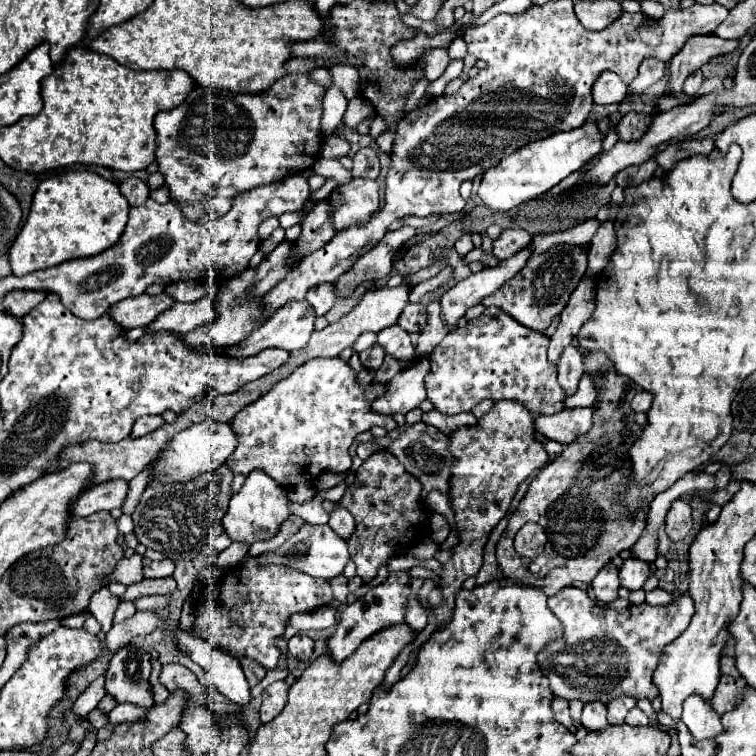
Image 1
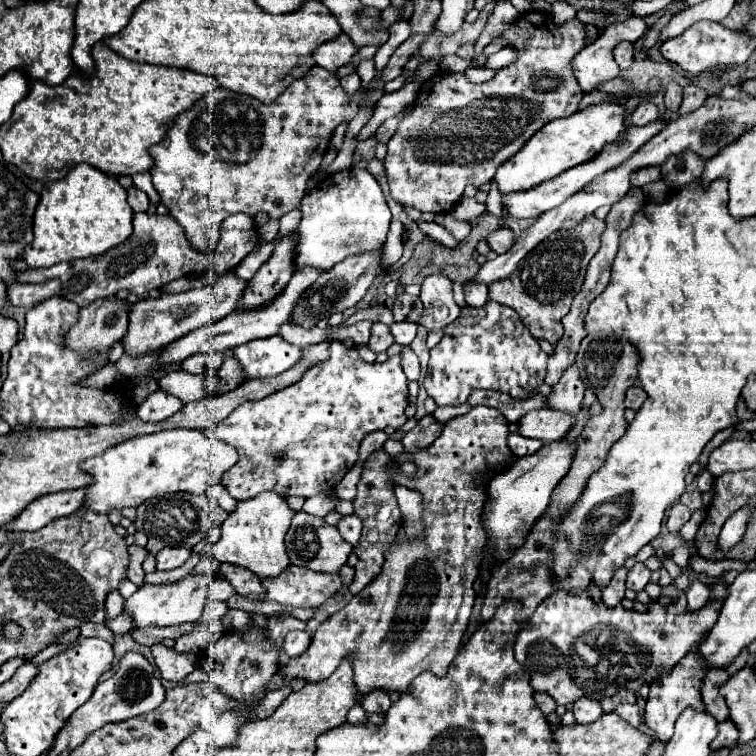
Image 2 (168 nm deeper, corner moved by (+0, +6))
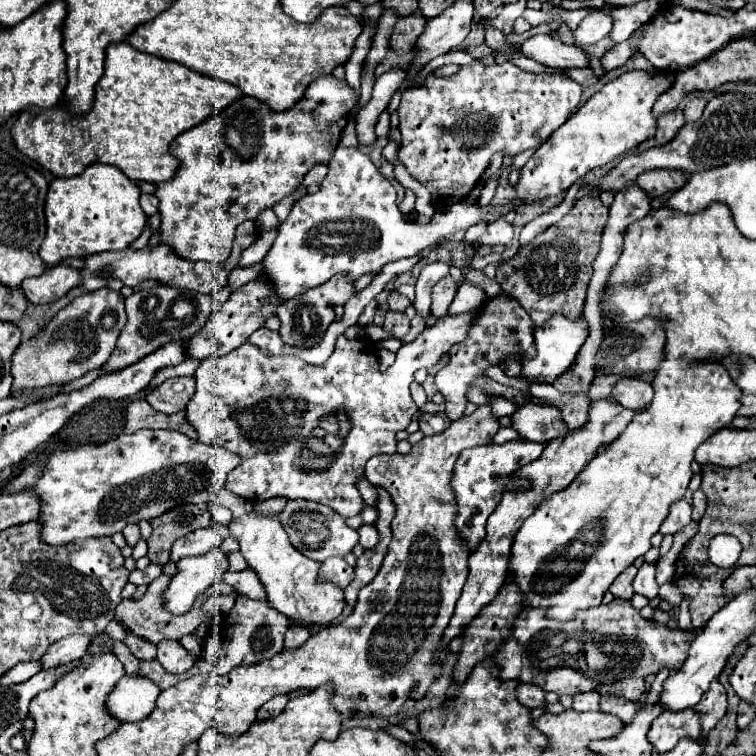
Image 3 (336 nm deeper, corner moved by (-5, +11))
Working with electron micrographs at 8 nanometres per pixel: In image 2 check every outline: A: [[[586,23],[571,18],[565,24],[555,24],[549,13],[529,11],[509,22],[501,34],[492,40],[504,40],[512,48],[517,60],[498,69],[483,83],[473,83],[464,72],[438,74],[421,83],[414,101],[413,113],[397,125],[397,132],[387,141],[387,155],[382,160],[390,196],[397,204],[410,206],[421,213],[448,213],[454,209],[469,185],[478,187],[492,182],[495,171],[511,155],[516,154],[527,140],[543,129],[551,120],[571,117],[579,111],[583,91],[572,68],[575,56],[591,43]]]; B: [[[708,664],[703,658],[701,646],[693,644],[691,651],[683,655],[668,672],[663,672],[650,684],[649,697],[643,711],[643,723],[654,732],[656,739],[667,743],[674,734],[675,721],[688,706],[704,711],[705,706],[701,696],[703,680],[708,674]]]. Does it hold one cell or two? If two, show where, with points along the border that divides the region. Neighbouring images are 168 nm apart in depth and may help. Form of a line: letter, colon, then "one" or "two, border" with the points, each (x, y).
A: one
B: one

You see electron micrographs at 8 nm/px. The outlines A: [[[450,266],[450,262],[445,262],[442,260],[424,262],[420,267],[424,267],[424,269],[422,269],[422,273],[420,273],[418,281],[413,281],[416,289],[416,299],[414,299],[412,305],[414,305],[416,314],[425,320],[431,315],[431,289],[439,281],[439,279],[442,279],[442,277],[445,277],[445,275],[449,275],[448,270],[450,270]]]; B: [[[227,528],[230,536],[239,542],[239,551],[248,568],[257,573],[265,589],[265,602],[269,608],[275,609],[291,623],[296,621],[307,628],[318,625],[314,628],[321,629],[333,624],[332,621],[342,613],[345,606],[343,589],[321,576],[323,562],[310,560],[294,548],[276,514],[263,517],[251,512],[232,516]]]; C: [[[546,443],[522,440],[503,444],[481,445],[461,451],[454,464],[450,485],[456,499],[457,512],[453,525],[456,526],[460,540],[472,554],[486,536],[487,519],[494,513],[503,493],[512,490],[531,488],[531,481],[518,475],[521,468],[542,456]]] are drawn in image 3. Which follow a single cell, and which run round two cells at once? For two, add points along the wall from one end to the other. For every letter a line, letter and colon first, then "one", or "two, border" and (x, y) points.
A: one
B: one
C: one

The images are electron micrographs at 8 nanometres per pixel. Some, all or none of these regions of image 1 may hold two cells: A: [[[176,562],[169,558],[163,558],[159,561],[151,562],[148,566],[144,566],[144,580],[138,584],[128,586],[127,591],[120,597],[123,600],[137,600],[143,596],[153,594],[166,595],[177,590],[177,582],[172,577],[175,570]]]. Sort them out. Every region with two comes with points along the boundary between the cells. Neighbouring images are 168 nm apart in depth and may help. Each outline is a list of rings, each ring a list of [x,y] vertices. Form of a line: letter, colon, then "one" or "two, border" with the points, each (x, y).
A: two, border (171, 576), (166, 575), (164, 577), (144, 579)

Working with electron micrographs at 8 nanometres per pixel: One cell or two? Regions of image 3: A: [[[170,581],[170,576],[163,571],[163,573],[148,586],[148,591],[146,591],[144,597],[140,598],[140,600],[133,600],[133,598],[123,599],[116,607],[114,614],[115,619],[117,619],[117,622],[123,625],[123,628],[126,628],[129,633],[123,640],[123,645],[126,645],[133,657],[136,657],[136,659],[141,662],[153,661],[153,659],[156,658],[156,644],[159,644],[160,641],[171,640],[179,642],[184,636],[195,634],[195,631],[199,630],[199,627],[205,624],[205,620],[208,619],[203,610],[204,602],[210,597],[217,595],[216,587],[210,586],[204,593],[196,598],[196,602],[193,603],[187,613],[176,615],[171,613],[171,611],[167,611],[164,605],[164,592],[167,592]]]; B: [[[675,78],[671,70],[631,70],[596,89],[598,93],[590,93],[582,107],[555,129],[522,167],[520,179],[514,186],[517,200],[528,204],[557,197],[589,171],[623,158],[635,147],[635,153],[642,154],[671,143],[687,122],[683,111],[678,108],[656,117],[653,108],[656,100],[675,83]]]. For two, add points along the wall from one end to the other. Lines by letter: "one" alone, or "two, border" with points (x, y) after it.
A: two, border (129, 634), (141, 636), (155, 645)
B: two, border (657, 117), (654, 135), (636, 147)

